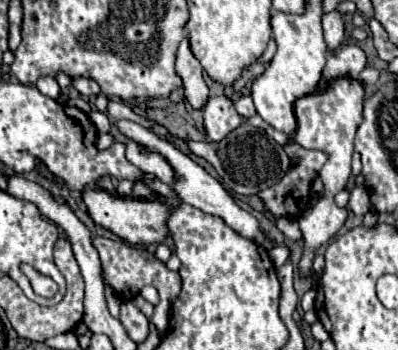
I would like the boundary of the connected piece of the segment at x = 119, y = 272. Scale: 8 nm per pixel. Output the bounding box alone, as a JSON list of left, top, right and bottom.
[92,237,180,333]

